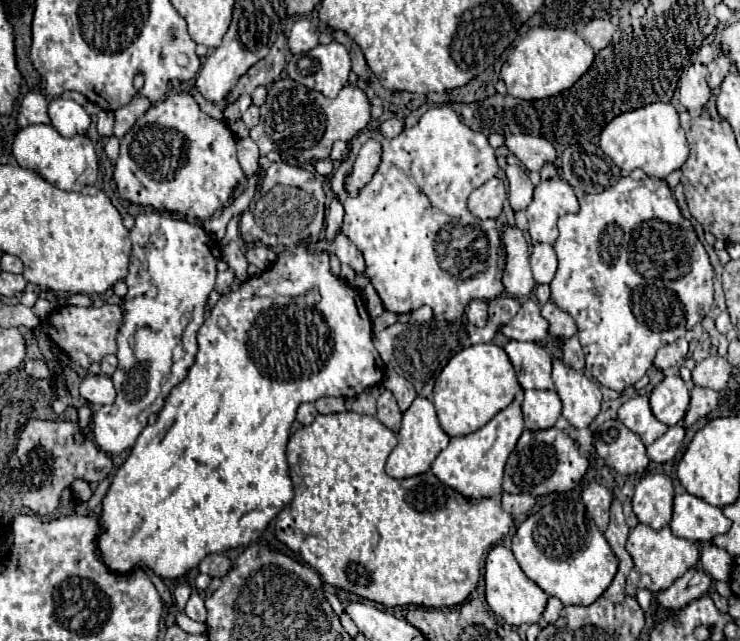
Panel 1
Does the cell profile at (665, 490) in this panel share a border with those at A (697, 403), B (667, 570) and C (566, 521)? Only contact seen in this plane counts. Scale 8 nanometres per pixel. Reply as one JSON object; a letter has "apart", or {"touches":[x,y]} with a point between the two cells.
{"A":"apart","B":{"touches":[651,527]},"C":"apart"}

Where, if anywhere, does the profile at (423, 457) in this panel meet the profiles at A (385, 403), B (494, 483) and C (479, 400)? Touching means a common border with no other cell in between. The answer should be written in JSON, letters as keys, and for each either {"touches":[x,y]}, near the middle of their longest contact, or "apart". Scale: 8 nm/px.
{"A":{"touches":[400,423]},"B":{"touches":[439,452]},"C":{"touches":[438,419]}}

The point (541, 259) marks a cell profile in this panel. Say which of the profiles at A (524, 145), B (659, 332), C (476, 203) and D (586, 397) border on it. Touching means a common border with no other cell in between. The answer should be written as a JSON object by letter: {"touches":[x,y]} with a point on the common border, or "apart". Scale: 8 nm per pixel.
{"A":"apart","B":{"touches":[557,263]},"C":"apart","D":"apart"}

